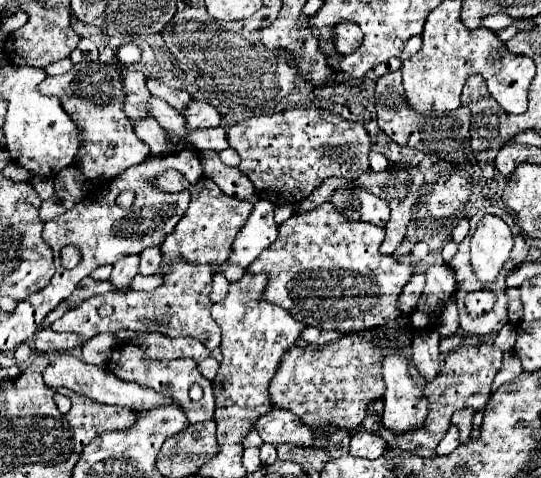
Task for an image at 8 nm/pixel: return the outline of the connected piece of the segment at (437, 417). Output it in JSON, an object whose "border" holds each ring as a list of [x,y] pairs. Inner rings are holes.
{"border":[[[487,343],[475,345],[475,347],[461,345],[451,355],[447,355],[443,371],[431,383],[427,383],[429,415],[427,415],[427,421],[421,429],[403,433],[403,435],[399,435],[399,439],[395,439],[395,435],[391,435],[391,431],[381,425],[381,419],[377,421],[373,417],[367,417],[361,423],[361,427],[369,433],[381,433],[387,439],[389,447],[399,447],[399,449],[411,451],[419,457],[435,457],[435,447],[443,439],[447,429],[451,427],[451,417],[455,411],[471,407],[477,413],[477,411],[485,409],[489,395],[491,395],[491,383],[501,367],[501,361],[503,361],[503,353],[495,345],[487,345]]]}

